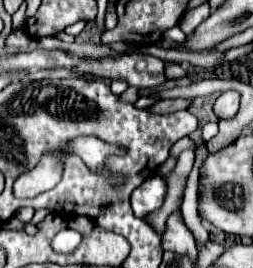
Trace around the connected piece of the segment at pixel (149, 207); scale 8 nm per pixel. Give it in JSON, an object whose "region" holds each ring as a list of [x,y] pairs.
{"region":[[[151,176],[147,178],[139,188],[133,190],[131,194],[131,208],[137,218],[145,218],[153,210],[159,210],[165,200],[165,190],[167,184],[161,176]]]}

